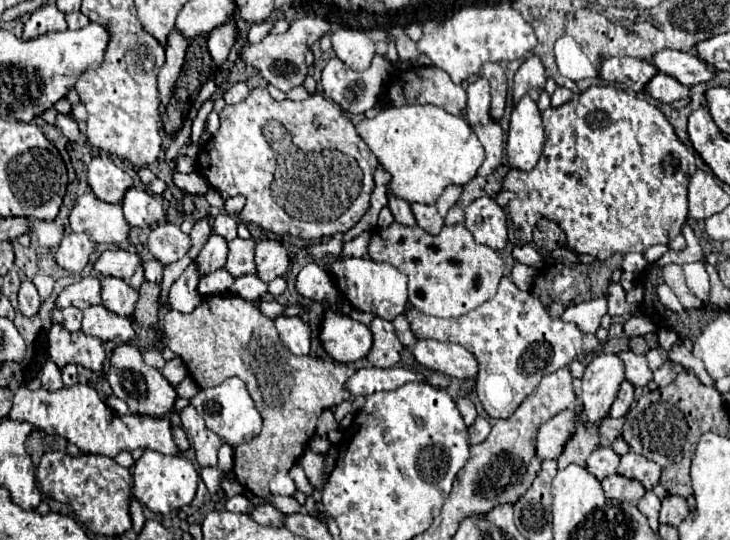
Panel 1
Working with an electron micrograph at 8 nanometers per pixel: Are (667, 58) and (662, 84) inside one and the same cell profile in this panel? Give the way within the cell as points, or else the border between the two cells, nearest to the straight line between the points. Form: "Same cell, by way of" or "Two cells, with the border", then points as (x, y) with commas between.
Two cells, with the border (659, 72), (666, 73), (666, 75), (670, 75), (670, 77), (674, 77), (674, 79), (677, 79), (680, 83), (682, 83), (682, 85), (690, 87)

